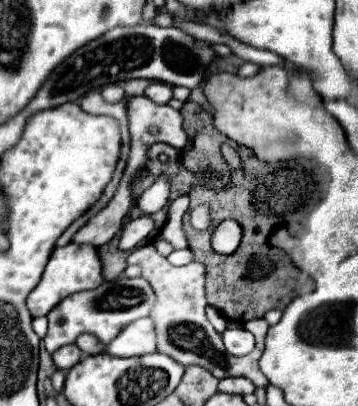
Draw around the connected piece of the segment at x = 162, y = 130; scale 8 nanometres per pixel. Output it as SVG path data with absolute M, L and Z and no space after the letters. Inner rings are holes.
M133 96L127 102L127 120L129 120L129 132L131 132L131 150L127 158L127 166L123 170L123 176L119 180L115 196L109 200L109 204L101 210L103 214L127 214L127 210L133 206L133 196L131 196L131 184L135 176L145 170L145 148L153 142L165 142L170 146L182 151L187 144L187 136L181 128L181 114L169 106L159 106L153 104L145 96Z

